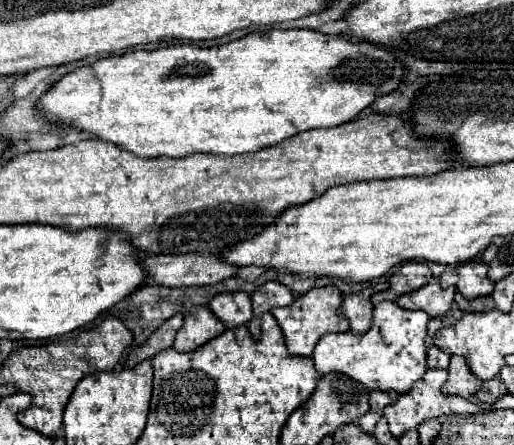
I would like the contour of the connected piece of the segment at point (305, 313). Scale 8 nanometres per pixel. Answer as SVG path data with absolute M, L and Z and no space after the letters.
M328 285L328 287L314 287L308 293L300 295L292 305L288 307L274 307L272 315L276 317L284 339L286 339L286 347L292 355L300 355L300 357L310 357L314 351L316 341L326 335L326 333L340 333L340 331L348 331L348 319L344 319L344 315L340 315L340 303L342 303L342 293L338 287Z

